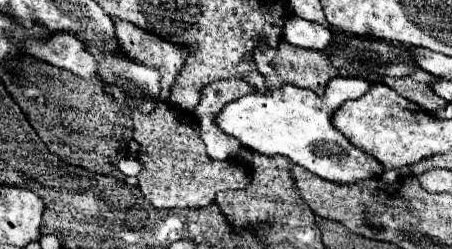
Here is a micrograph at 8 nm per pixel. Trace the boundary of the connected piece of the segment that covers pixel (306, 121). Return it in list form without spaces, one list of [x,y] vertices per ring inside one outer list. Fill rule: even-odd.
[[[332,77],[326,83],[326,89],[322,95],[316,95],[312,89],[300,89],[300,87],[292,87],[292,85],[284,85],[280,89],[274,89],[270,95],[260,95],[260,93],[252,93],[252,95],[244,95],[232,103],[228,103],[222,113],[216,117],[216,123],[220,125],[220,129],[224,133],[234,135],[242,145],[264,153],[264,155],[284,155],[288,159],[292,159],[296,165],[320,175],[326,181],[336,181],[342,185],[352,185],[358,181],[366,181],[366,179],[376,179],[382,175],[382,165],[378,159],[370,157],[370,153],[350,145],[350,141],[346,141],[346,137],[342,137],[342,133],[338,133],[338,129],[334,129],[332,123],[332,115],[334,109],[338,109],[344,101],[348,99],[358,99],[362,93],[366,93],[370,87],[370,81],[360,79],[360,77]]]

